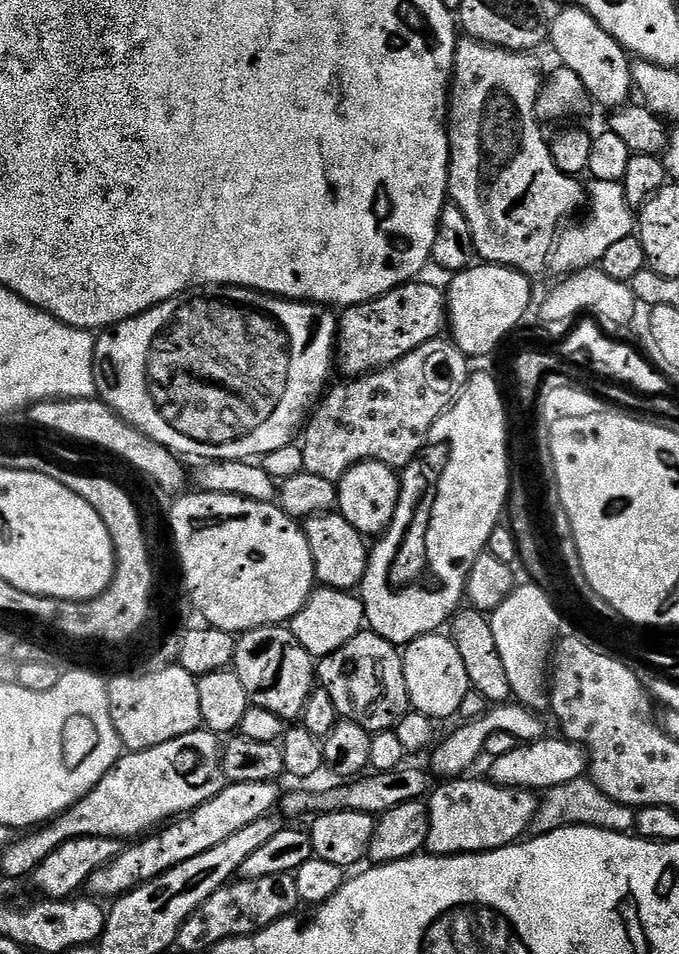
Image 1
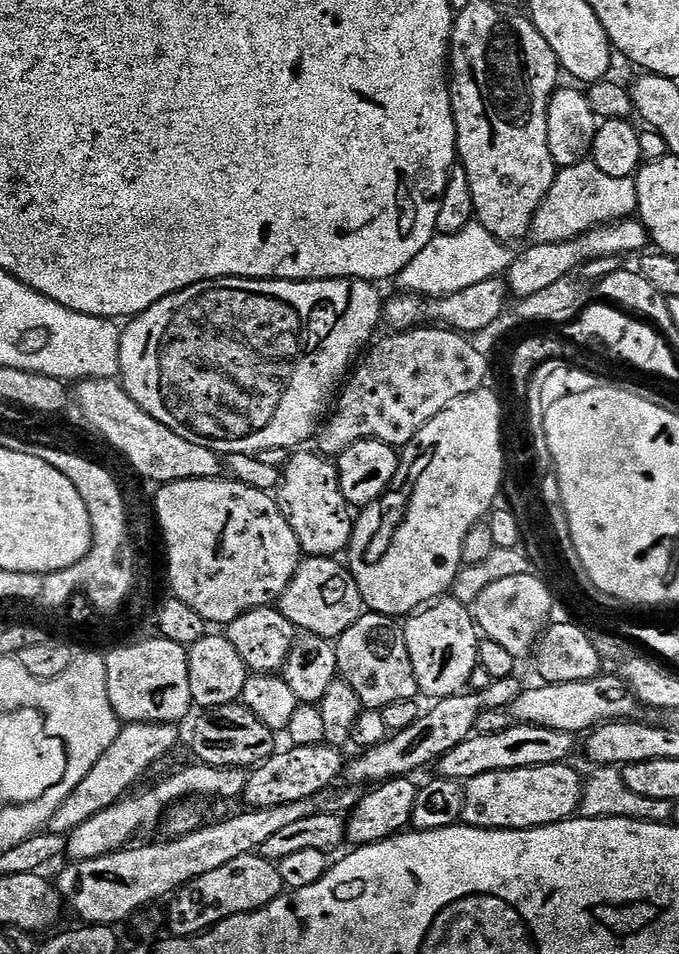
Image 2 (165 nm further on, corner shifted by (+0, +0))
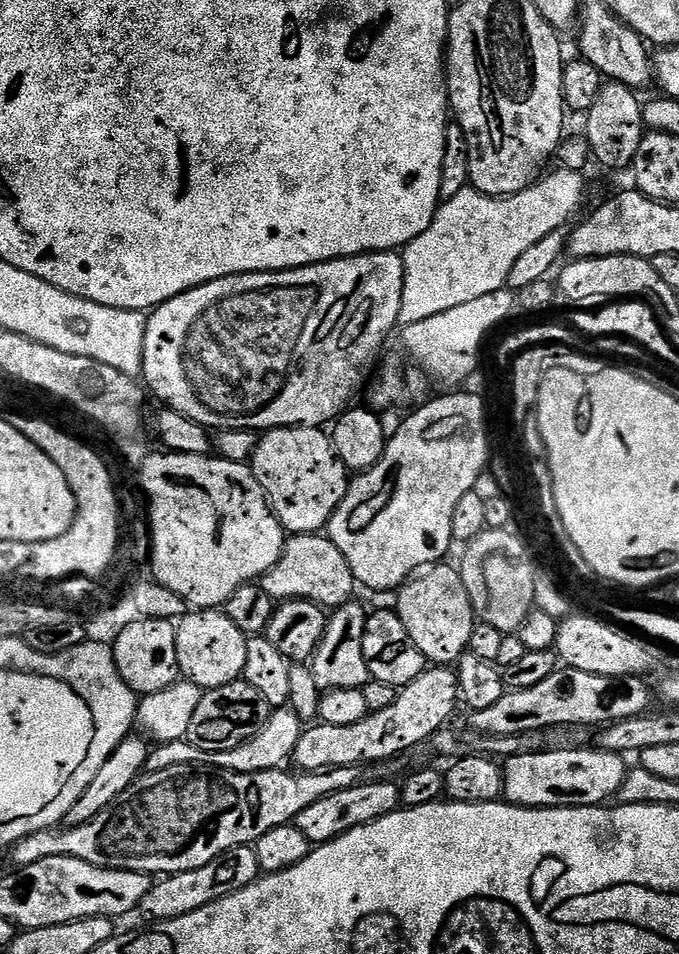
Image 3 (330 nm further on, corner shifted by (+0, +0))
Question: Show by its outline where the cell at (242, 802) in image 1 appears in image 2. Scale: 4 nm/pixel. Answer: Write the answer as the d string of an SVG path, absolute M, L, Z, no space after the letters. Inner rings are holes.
M325 743L286 748L285 752L284 749L277 750L249 775L242 795L242 800L248 803L245 805L249 809L300 802L302 798L310 798L314 794L331 789L341 779L346 765L346 757L343 756L345 753L341 749Z

